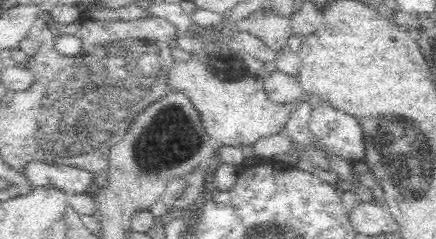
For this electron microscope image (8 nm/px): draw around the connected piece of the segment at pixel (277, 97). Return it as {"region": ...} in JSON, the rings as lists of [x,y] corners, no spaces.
{"region":[[[277,69],[265,78],[264,90],[268,102],[272,102],[274,106],[285,106],[301,101],[304,93],[297,79],[285,77]]]}

